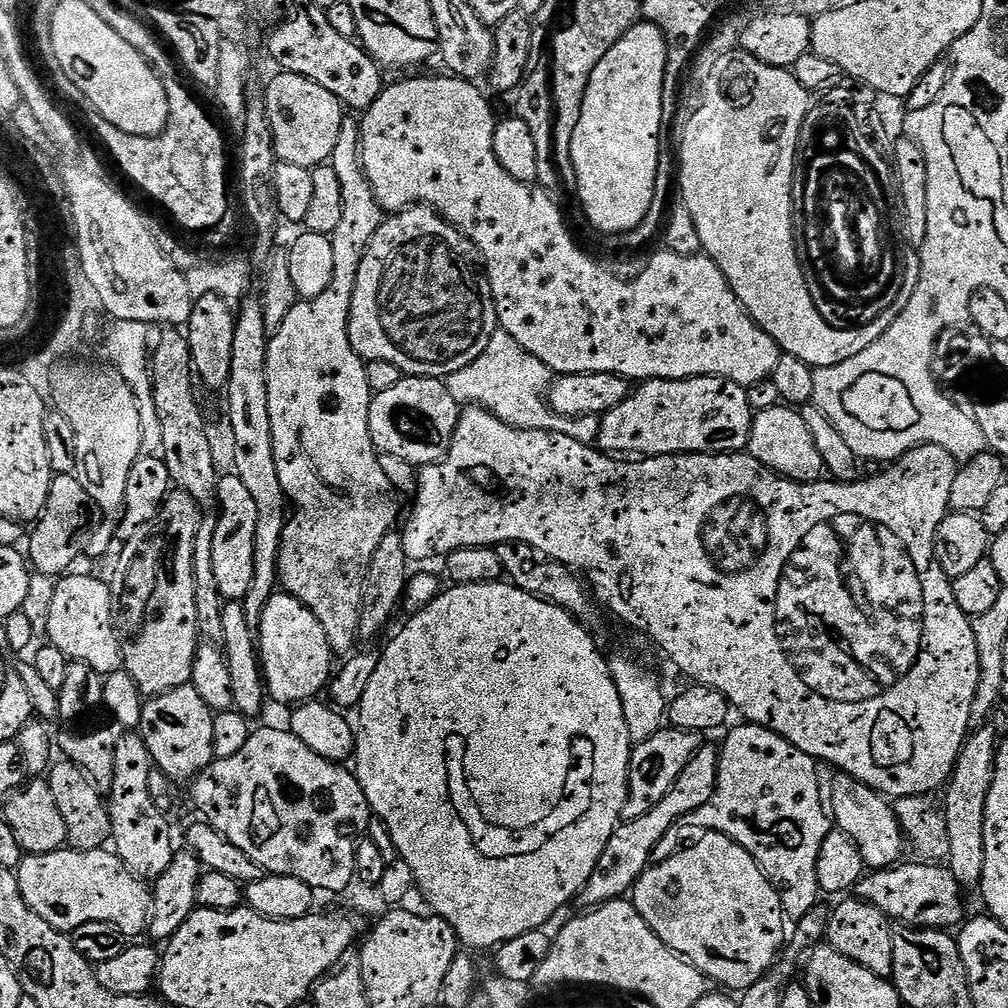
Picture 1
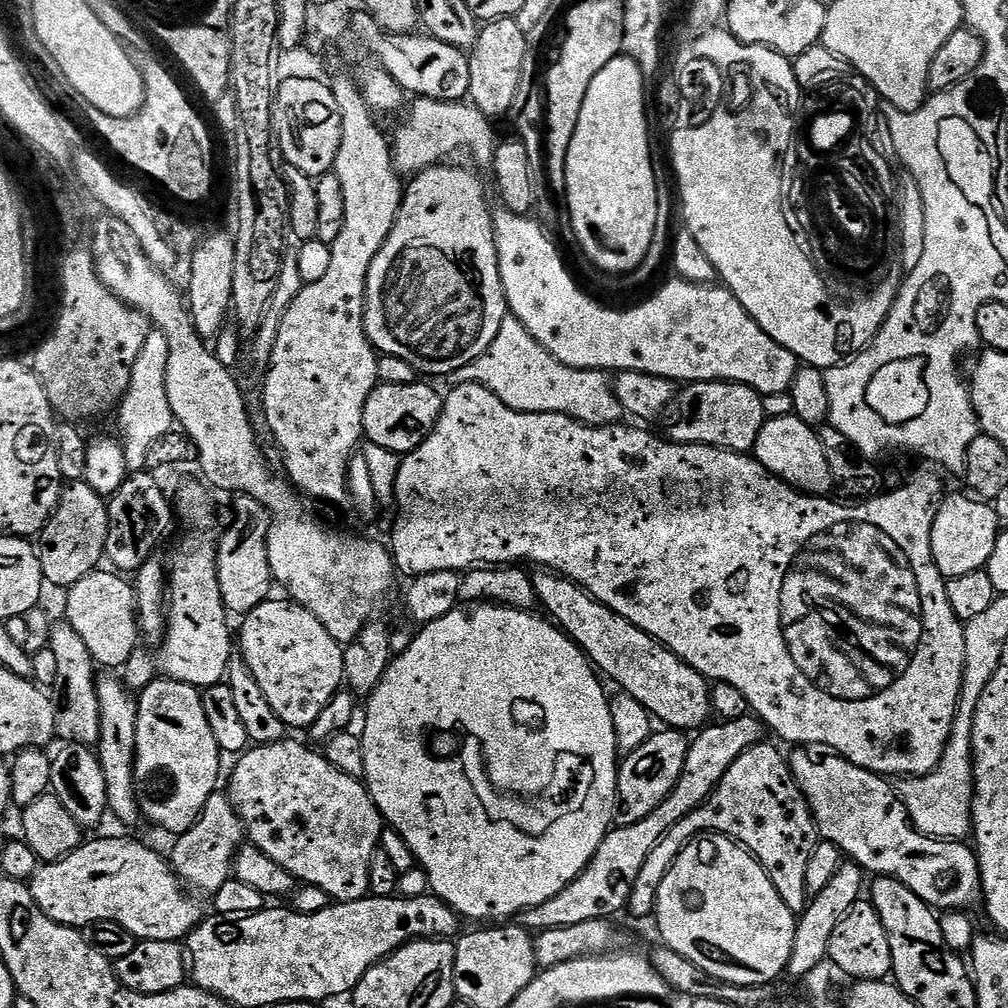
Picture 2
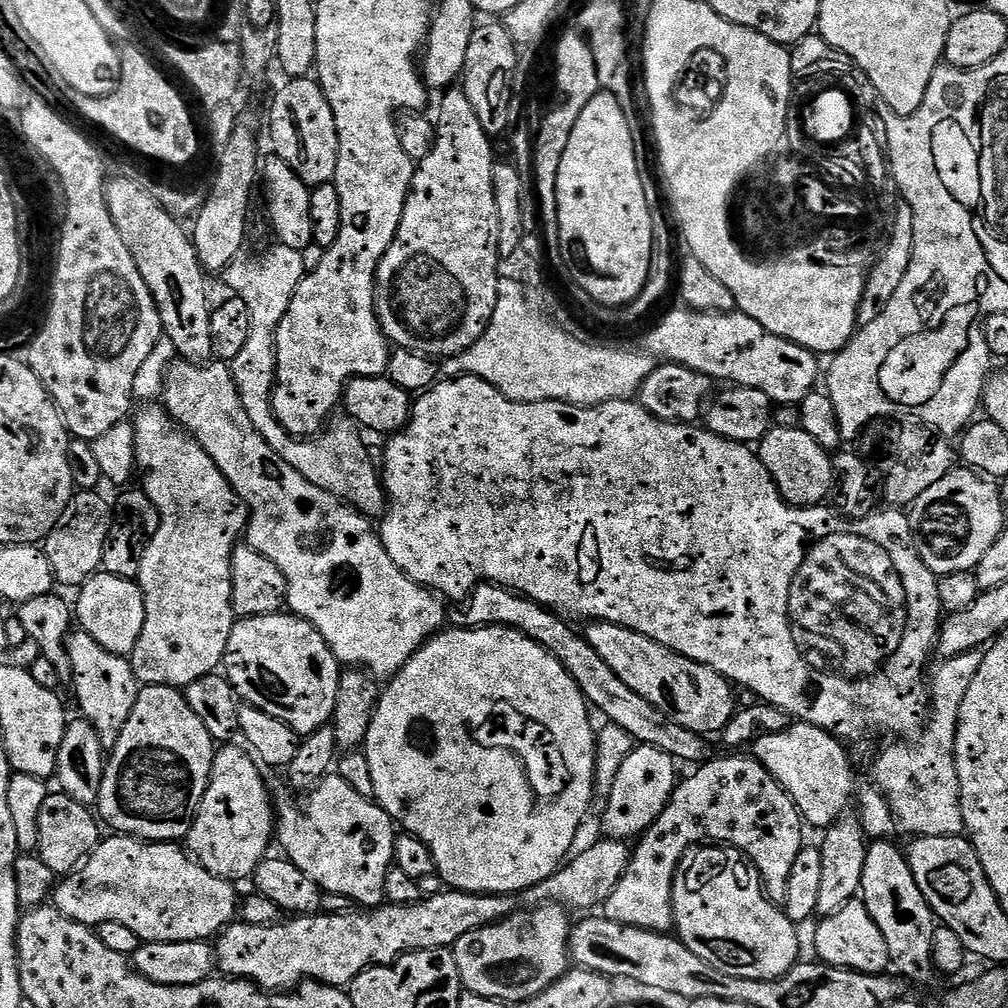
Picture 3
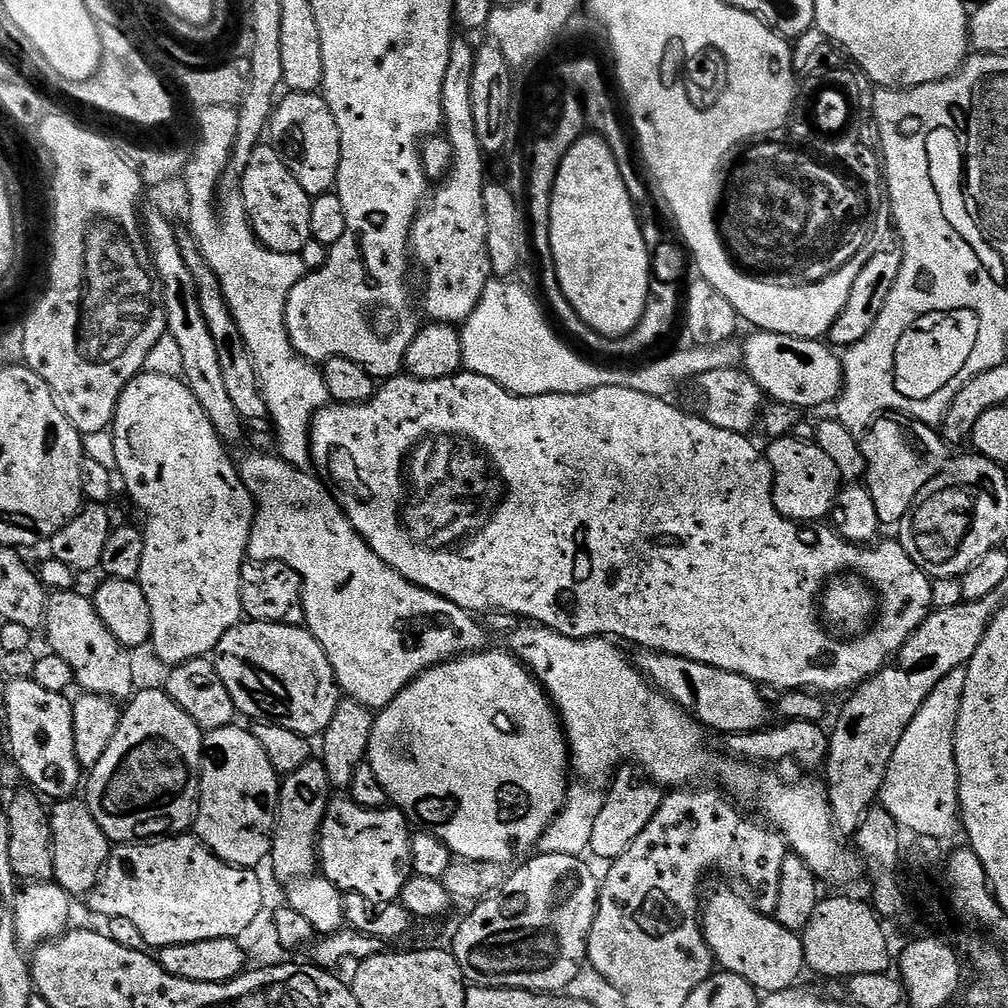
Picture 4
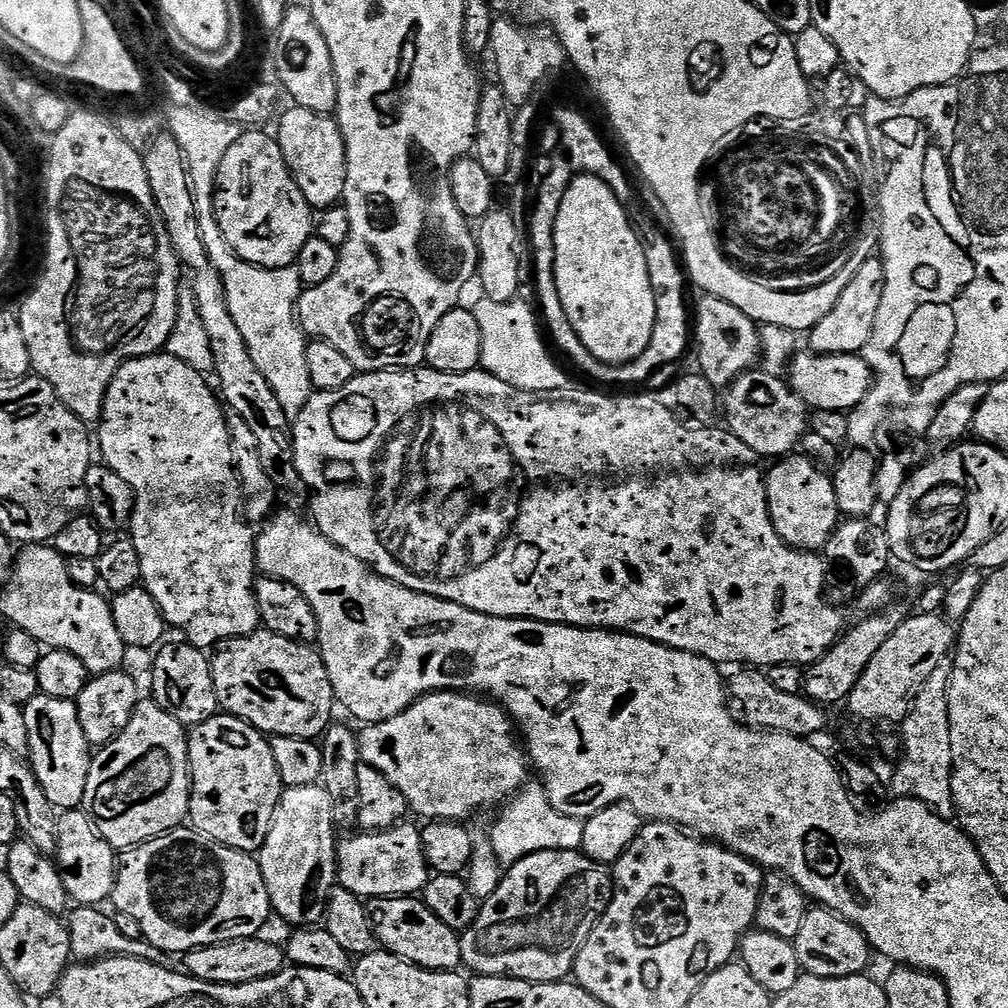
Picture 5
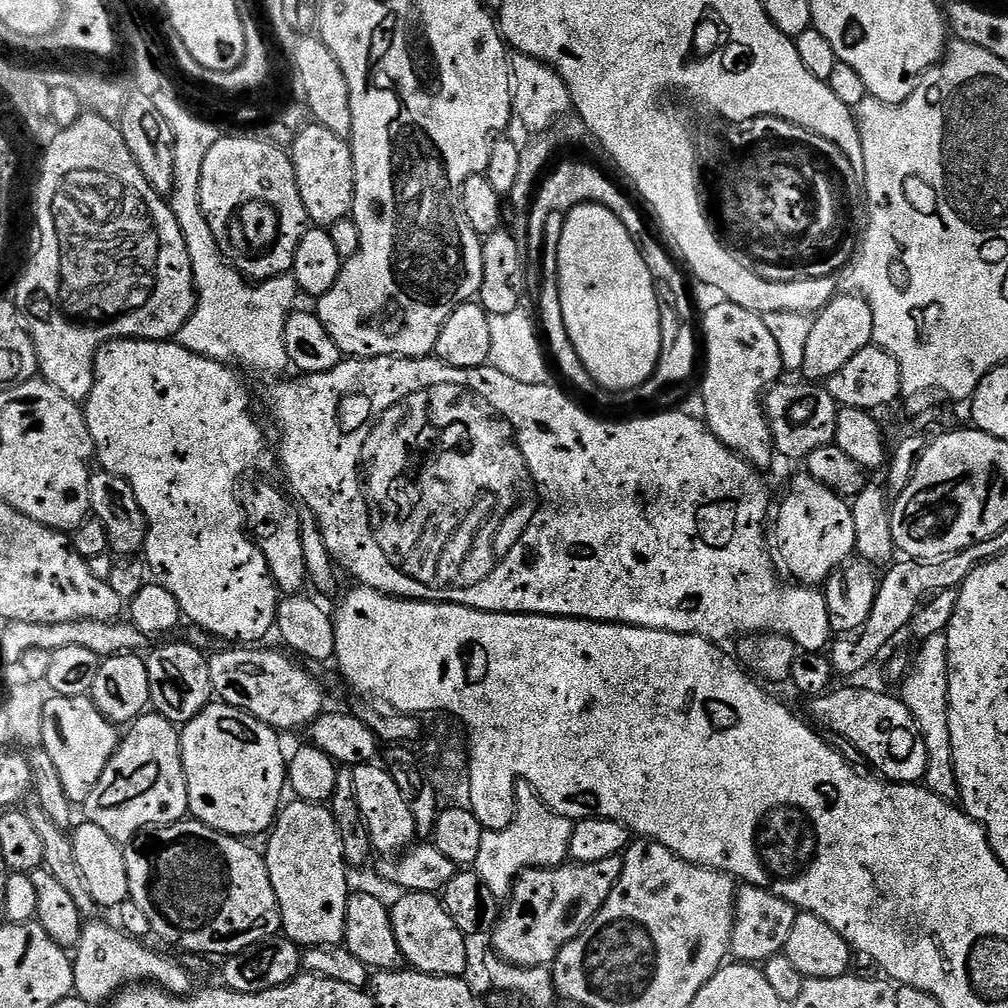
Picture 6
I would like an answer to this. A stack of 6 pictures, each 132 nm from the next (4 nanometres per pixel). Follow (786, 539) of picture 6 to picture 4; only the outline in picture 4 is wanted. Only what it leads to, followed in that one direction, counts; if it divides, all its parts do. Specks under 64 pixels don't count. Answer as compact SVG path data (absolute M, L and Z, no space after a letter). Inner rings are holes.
M791 434L767 445L768 465L772 467L772 497L778 514L808 526L829 515L842 487L838 467L816 443L798 442Z

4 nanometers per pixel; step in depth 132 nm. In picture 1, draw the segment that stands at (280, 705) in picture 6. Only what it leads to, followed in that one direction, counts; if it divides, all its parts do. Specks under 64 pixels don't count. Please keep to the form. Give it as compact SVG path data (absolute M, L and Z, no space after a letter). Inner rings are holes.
M283 590L266 602L258 629L258 655L266 692L280 704L295 706L317 699L334 675L334 653L322 622L298 598Z

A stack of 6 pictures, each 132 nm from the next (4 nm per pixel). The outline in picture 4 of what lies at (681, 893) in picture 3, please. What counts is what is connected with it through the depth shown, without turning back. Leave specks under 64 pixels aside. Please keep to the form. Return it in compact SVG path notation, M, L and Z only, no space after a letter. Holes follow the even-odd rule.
M716 888L709 896L707 893L702 904L702 927L713 961L723 971L746 978L761 993L793 987L800 971L805 971L803 939L773 917L763 916L755 903L747 904L732 888Z

